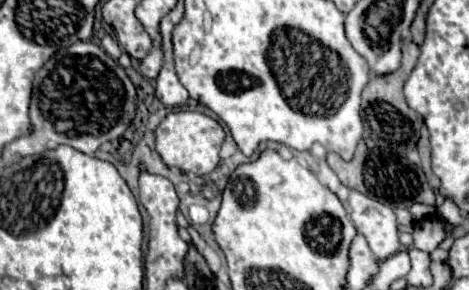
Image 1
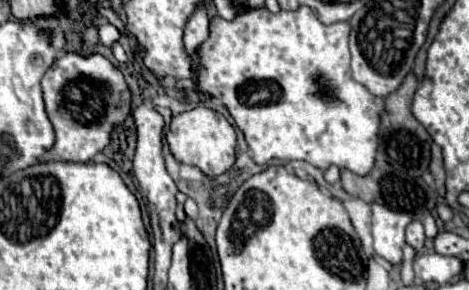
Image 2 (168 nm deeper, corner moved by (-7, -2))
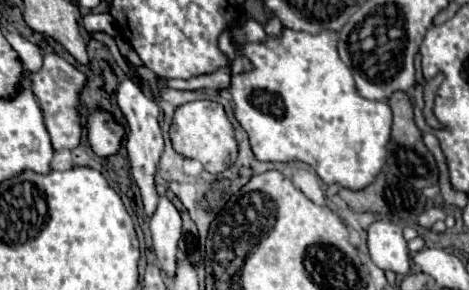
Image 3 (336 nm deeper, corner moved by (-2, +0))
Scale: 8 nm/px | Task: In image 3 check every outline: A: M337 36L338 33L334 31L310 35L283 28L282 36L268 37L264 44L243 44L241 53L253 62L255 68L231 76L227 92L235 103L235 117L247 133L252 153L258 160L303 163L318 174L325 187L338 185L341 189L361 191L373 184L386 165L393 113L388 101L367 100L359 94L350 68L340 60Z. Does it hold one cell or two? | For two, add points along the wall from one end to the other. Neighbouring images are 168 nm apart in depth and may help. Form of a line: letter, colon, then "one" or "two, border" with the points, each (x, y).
A: one

